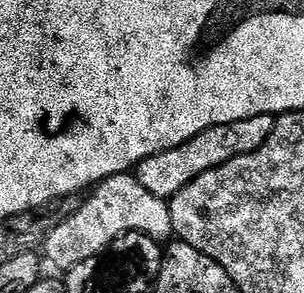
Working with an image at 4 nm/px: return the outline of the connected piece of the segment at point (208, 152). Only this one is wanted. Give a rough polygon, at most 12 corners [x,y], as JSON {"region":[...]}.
{"region":[[254,115],[150,155],[134,175],[171,199],[198,175],[258,151],[276,117]]}

